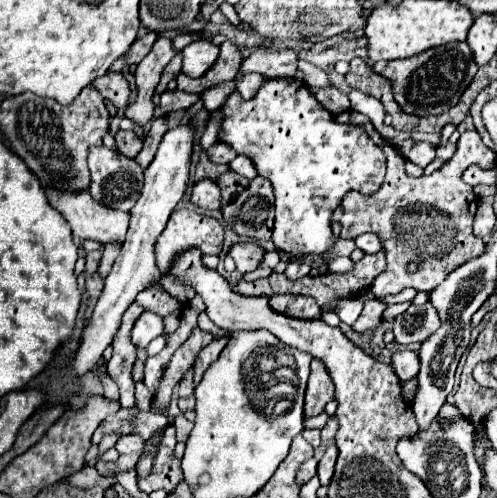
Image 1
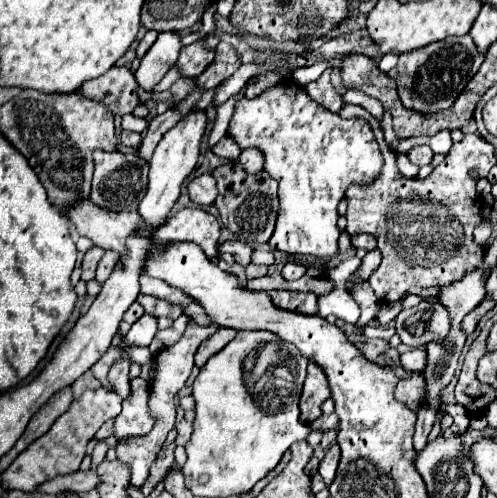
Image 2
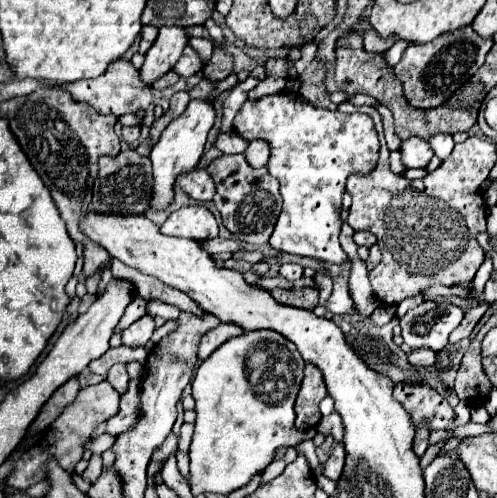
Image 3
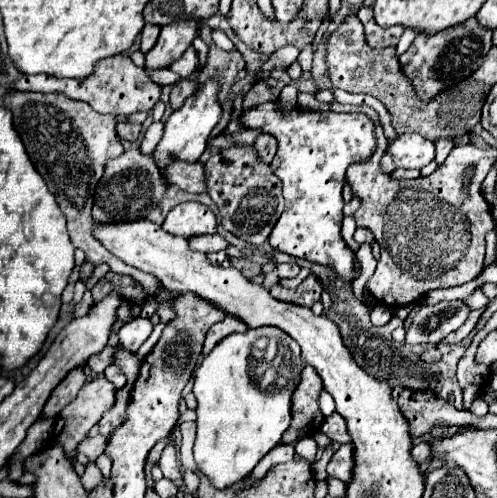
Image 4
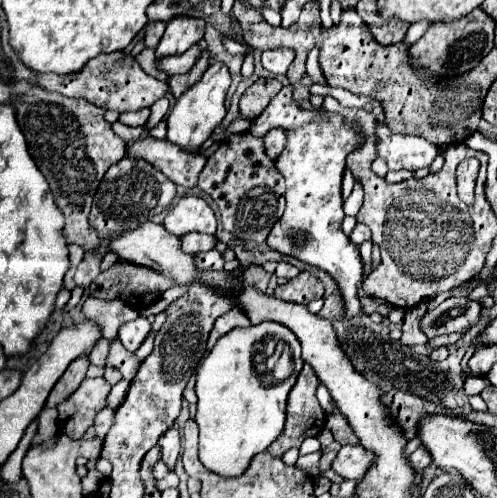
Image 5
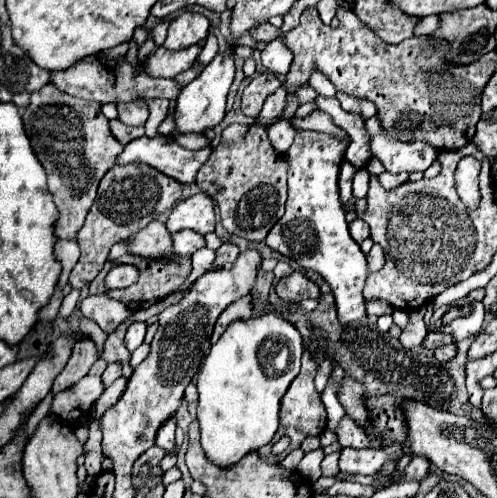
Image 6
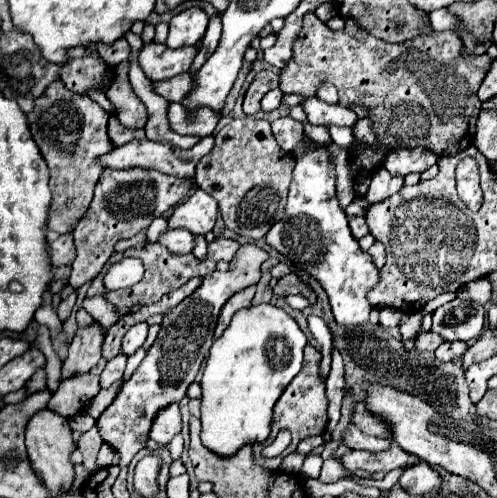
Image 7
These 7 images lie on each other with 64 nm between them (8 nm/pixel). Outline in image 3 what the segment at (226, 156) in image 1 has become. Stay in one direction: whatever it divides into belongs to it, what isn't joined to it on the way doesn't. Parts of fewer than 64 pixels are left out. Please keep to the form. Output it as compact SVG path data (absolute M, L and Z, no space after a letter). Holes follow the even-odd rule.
M226 132L226 134L218 136L214 146L224 154L242 154L246 150L248 142L240 140L240 136L236 136L236 132Z

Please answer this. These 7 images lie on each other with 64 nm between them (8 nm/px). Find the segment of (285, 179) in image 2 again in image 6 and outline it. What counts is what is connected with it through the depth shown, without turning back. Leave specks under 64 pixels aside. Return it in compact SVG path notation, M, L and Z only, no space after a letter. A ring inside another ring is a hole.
M312 130L296 132L292 146L284 154L288 162L286 214L266 236L266 244L272 250L294 260L298 266L316 270L324 276L334 292L338 318L342 324L366 316L362 288L368 276L366 256L348 232L348 224L344 220L344 206L338 194L338 174L348 144L350 138L338 138Z

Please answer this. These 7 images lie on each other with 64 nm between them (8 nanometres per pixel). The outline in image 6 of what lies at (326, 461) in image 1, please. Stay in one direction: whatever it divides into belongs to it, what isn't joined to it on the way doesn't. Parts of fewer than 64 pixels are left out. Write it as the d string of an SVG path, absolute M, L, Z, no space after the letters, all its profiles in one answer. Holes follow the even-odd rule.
M392 444L388 448L342 448L338 468L344 474L376 474L388 460L402 458L402 446Z

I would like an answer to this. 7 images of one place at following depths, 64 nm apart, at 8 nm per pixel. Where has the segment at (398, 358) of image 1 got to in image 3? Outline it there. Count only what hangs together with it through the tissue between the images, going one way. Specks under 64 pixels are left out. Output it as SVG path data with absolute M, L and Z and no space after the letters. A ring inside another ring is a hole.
M428 348L412 350L412 352L408 354L408 362L410 362L412 366L432 366L434 360L436 360L436 356L434 356L434 352L428 350Z

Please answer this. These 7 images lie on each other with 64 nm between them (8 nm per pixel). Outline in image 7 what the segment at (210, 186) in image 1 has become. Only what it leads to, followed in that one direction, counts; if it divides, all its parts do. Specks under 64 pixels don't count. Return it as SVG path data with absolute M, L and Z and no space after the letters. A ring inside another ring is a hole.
M206 136L202 138L194 148L190 150L180 150L176 146L172 146L170 142L152 142L148 138L142 138L142 140L132 140L112 152L108 152L106 156L100 158L100 162L108 168L114 168L114 170L124 170L124 168L134 168L134 166L140 166L140 168L154 168L158 172L164 172L164 174L172 174L172 176L178 176L178 178L194 178L194 170L196 170L196 164L212 150L214 146L214 136Z

